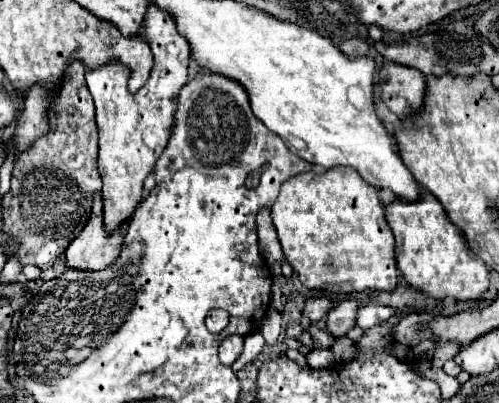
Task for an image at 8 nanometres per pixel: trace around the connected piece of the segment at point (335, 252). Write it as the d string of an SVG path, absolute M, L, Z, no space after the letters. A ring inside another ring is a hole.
M331 168L323 172L297 174L281 186L277 202L271 206L273 224L287 262L293 266L301 284L325 292L363 292L363 290L395 290L399 282L395 264L393 232L385 220L385 210L373 186L369 186L355 170Z

